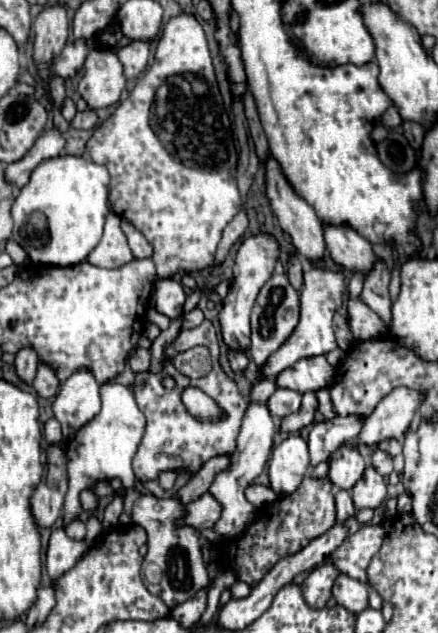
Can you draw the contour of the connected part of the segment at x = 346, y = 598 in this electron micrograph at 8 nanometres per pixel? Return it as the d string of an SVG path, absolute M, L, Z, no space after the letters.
M340 575L336 579L332 593L334 593L334 599L338 601L338 605L346 607L350 613L358 615L358 611L362 611L362 607L368 607L366 585L348 575Z

